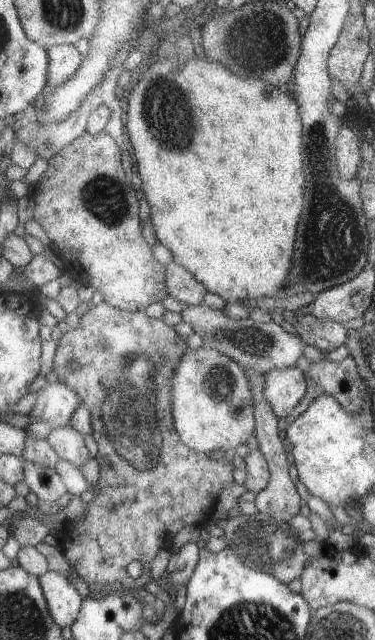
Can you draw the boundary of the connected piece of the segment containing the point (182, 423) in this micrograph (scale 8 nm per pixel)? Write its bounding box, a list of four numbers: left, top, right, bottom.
[174,346,259,454]

